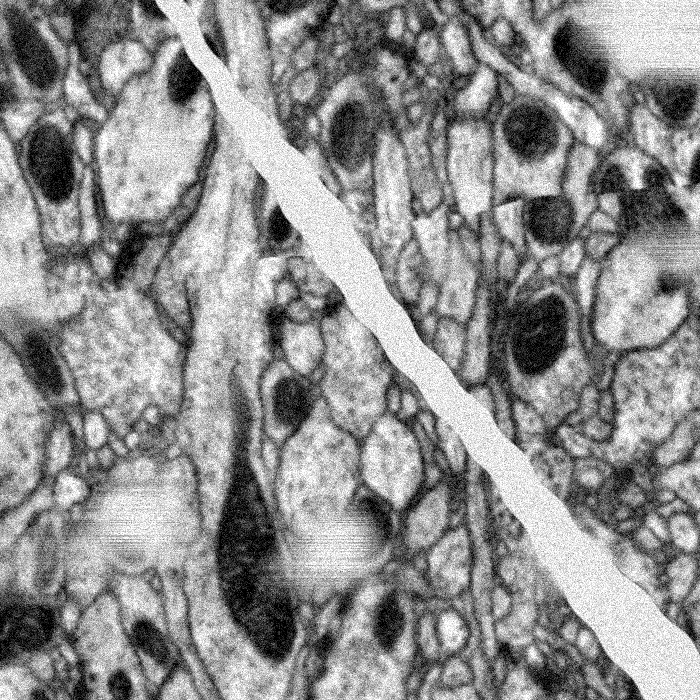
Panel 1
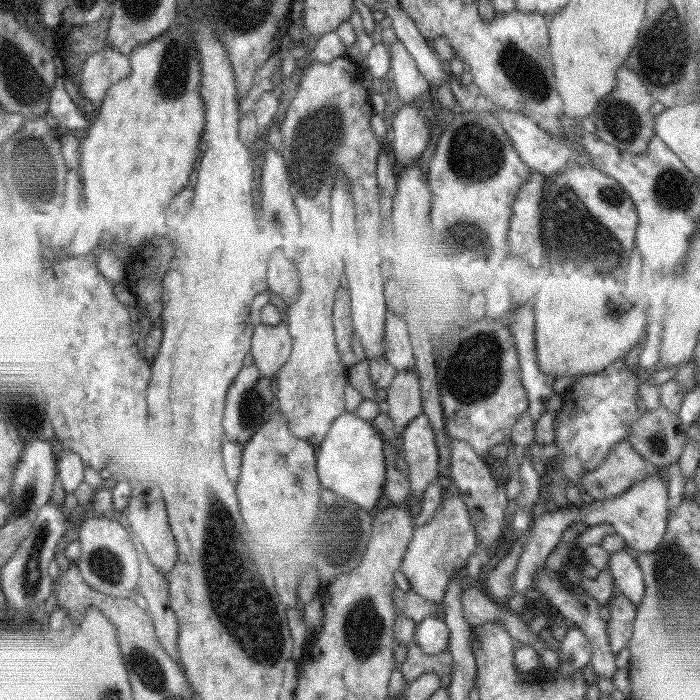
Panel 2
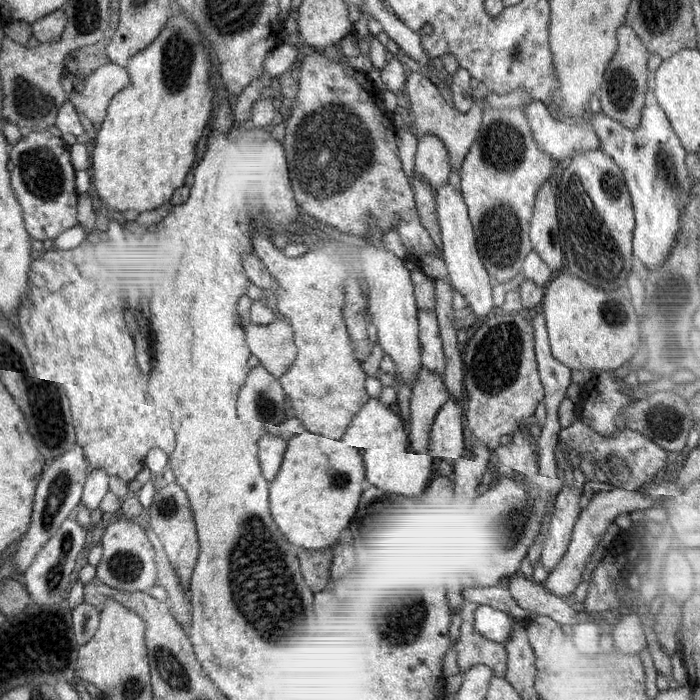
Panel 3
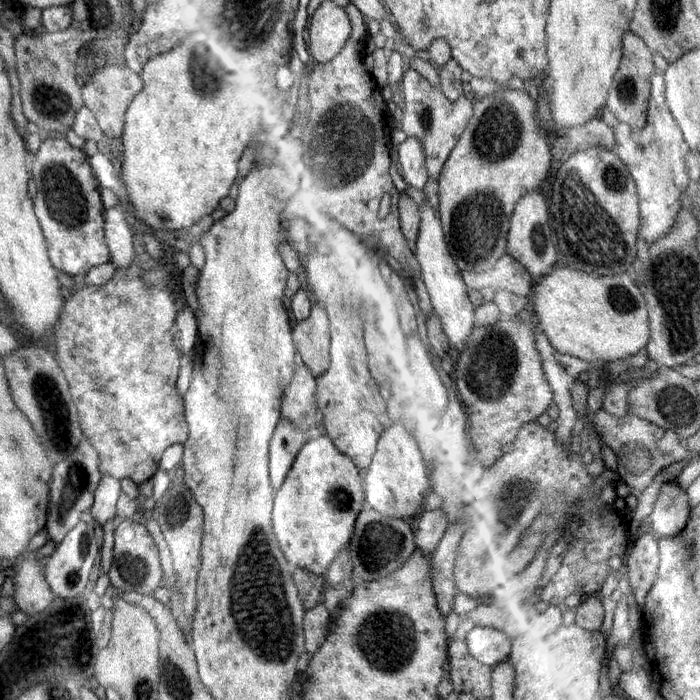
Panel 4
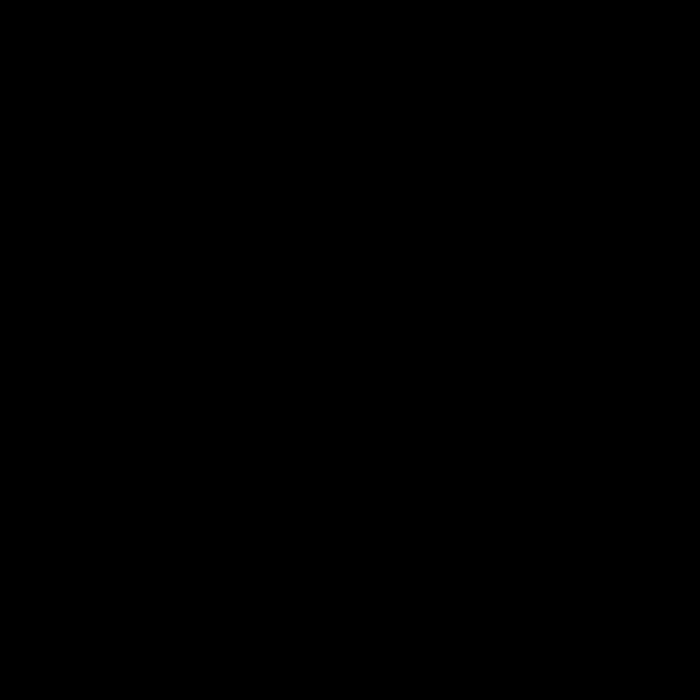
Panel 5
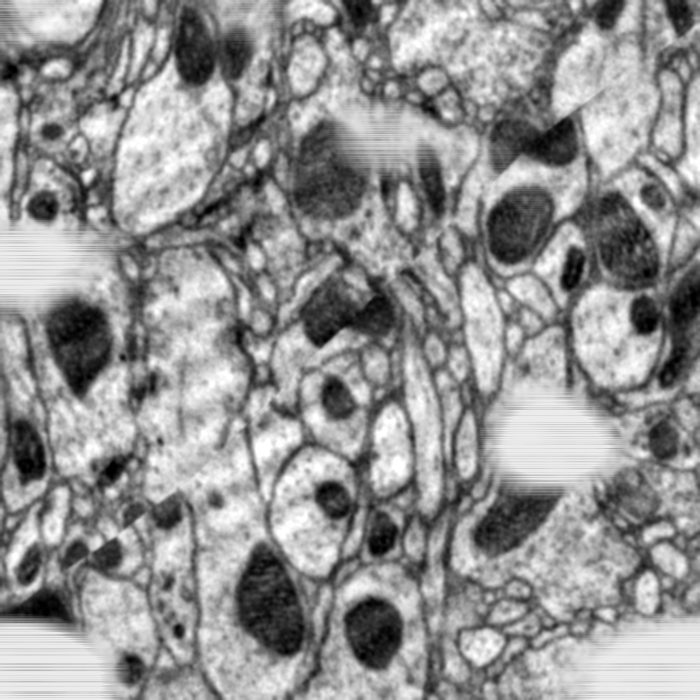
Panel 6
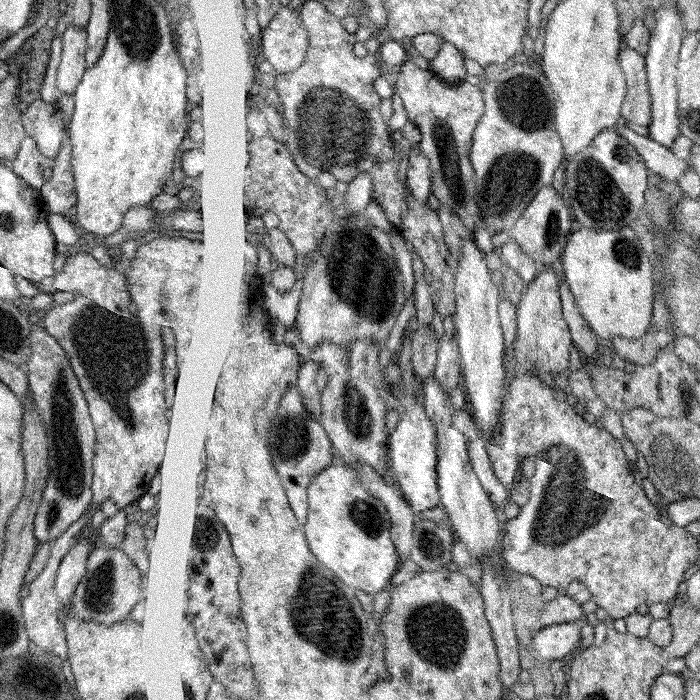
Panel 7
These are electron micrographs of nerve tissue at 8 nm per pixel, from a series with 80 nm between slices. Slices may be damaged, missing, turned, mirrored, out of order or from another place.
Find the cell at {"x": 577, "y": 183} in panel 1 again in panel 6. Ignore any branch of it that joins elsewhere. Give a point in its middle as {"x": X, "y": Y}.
{"x": 564, "y": 266}

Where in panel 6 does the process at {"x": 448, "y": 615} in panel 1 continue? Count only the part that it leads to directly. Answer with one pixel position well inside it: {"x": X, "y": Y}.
{"x": 480, "y": 646}

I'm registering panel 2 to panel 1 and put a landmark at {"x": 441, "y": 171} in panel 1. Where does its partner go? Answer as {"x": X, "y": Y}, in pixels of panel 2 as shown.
{"x": 387, "y": 207}

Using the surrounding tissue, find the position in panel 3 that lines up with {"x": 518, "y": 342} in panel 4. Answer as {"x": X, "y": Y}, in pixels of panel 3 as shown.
{"x": 525, "y": 339}

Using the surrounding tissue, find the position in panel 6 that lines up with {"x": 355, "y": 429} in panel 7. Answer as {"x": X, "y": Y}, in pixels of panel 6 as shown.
{"x": 334, "y": 411}

